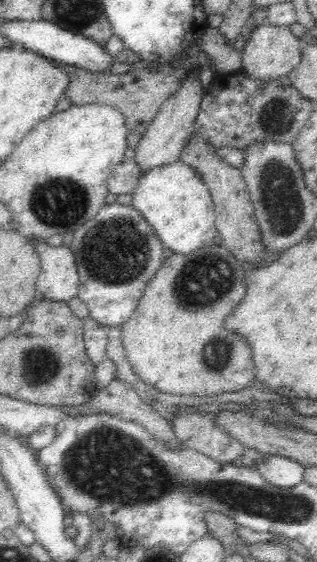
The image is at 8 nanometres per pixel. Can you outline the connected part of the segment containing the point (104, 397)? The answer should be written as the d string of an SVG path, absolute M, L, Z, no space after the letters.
M115 371L115 377L112 379L112 382L104 389L96 389L95 394L90 397L87 403L81 404L80 406L66 407L67 412L70 412L72 415L78 414L94 414L95 412L102 412L102 414L110 414L110 416L117 416L120 419L133 421L138 425L142 425L152 436L172 448L178 448L181 442L176 438L171 425L168 424L168 421L159 415L150 407L146 405L144 401L137 395L137 392L133 389L133 386L127 382L120 381L117 378L117 371Z

